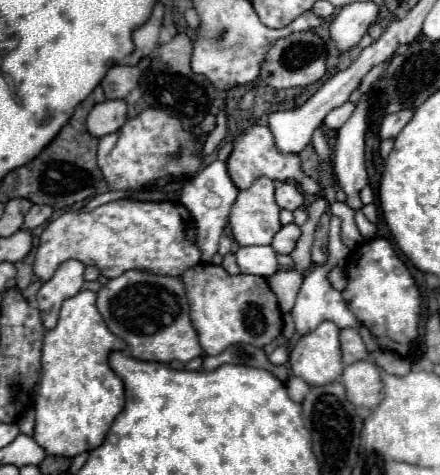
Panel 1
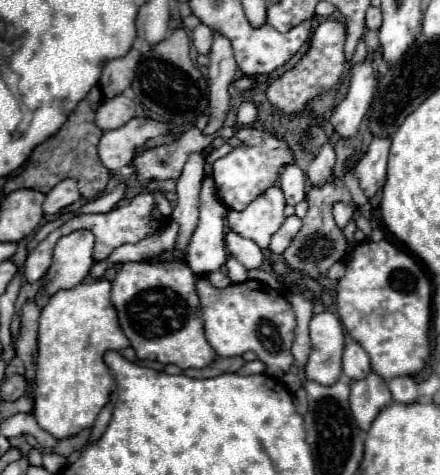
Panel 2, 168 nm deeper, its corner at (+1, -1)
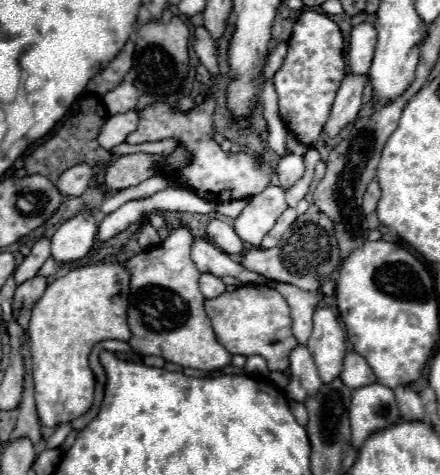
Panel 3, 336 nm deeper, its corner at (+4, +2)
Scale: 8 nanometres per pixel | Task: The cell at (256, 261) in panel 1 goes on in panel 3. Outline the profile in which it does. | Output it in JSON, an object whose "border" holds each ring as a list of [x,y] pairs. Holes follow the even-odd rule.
{"border":[[[210,219],[208,227],[206,227],[206,233],[208,233],[208,239],[218,245],[222,251],[226,251],[228,255],[242,255],[246,245],[244,241],[236,235],[236,231],[232,229],[232,225],[220,221],[220,219]]]}

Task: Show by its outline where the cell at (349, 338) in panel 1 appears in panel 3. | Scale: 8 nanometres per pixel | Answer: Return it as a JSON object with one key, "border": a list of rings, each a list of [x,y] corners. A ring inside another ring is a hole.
{"border":[[[356,351],[346,353],[340,379],[342,379],[350,389],[358,389],[360,385],[370,385],[372,381],[376,381],[376,377],[374,377],[372,369],[368,367],[366,359],[364,359],[362,355],[358,355]]]}

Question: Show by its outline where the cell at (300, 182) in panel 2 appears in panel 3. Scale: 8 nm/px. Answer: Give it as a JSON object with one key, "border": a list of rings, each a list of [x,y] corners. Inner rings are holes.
{"border":[[[294,153],[282,157],[276,167],[280,187],[284,187],[284,189],[290,189],[302,177],[302,173],[304,173],[304,157],[294,155]]]}

